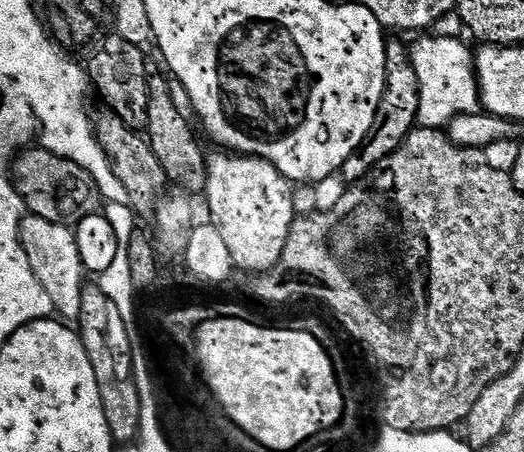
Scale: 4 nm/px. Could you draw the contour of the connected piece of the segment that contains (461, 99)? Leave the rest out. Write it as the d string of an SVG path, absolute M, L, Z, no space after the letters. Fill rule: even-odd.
M426 34L412 44L410 65L414 68L416 82L420 86L418 124L424 128L439 130L449 126L457 116L476 113L480 108L476 56L458 40L450 36ZM426 36L426 37L425 37Z

